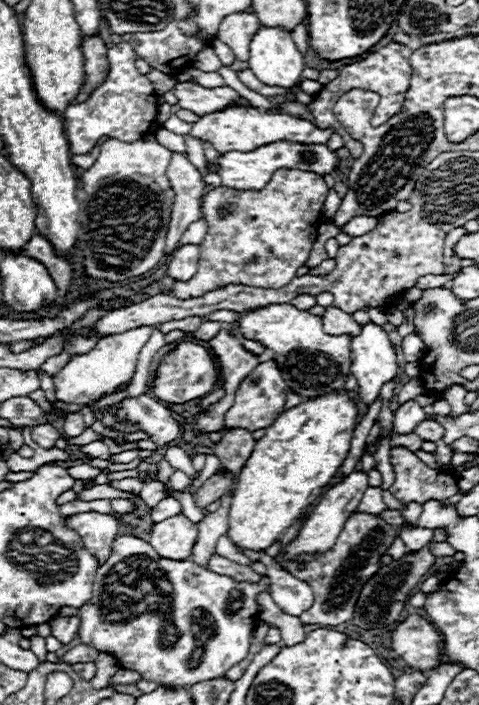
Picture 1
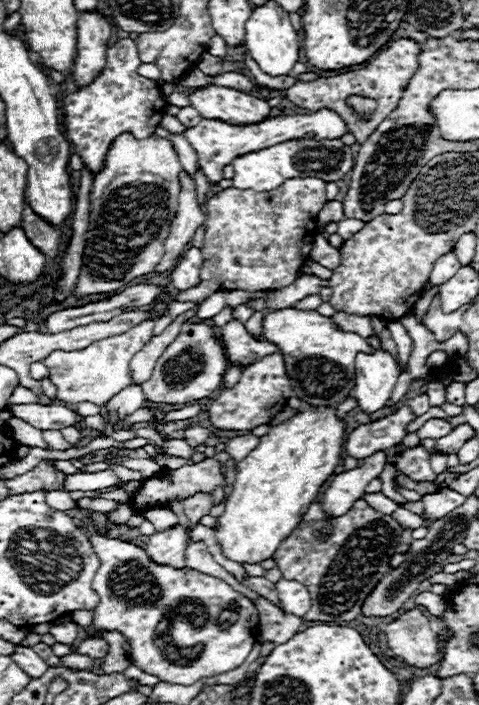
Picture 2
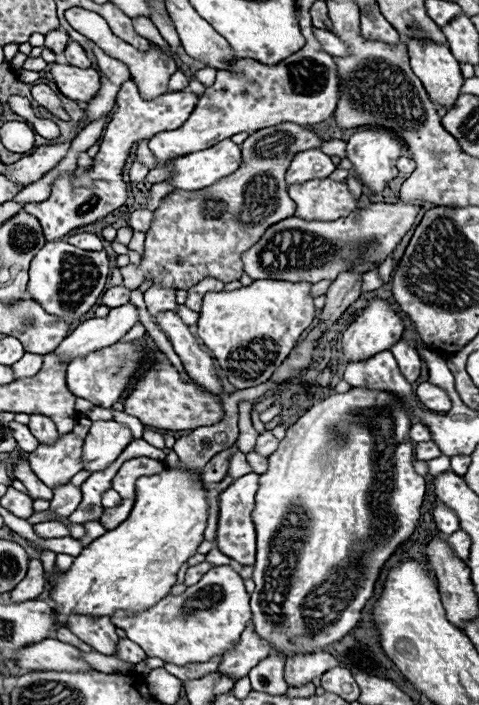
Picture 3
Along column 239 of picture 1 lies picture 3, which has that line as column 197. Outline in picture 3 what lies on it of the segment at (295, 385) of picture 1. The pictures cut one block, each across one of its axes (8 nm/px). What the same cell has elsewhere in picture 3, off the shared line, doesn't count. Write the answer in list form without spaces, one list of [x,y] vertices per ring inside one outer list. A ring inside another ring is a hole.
[[[264,278],[232,292],[206,292],[196,334],[212,350],[232,386],[244,390],[266,382],[276,366],[280,366],[284,358],[294,350],[302,332],[310,328],[316,316],[310,288],[310,282]],[[262,340],[274,340],[280,346],[280,354],[266,354]]]

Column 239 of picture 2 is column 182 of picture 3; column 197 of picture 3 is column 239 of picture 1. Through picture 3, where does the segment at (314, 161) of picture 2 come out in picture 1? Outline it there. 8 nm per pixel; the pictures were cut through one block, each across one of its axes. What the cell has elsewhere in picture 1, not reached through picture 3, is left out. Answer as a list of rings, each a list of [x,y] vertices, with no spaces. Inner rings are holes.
[[[276,142],[266,144],[262,148],[256,148],[252,152],[228,152],[220,156],[222,170],[218,172],[222,176],[222,184],[236,190],[262,190],[270,180],[272,174],[280,168],[290,170],[306,170],[316,172],[320,176],[332,174],[338,168],[340,156],[330,150],[326,144],[288,144],[288,142]]]

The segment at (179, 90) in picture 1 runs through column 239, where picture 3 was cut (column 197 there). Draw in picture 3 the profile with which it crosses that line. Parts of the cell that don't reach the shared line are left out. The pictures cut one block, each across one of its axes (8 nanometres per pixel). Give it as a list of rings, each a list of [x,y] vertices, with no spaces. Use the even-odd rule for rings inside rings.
[[[132,80],[122,84],[122,88],[116,96],[118,108],[112,114],[112,120],[108,122],[108,126],[102,134],[100,152],[94,158],[94,168],[82,172],[82,176],[80,176],[80,172],[74,172],[74,174],[66,174],[66,176],[58,178],[52,184],[52,192],[50,192],[48,200],[30,202],[24,206],[24,210],[28,214],[38,218],[46,240],[48,242],[60,240],[60,238],[68,236],[72,230],[94,224],[100,218],[114,212],[116,208],[120,208],[128,198],[126,182],[122,180],[122,168],[126,164],[130,148],[142,138],[152,138],[158,132],[174,130],[174,128],[182,126],[188,120],[190,112],[196,108],[196,104],[198,104],[198,94],[194,94],[194,92],[166,92],[154,100],[142,100],[138,86]]]

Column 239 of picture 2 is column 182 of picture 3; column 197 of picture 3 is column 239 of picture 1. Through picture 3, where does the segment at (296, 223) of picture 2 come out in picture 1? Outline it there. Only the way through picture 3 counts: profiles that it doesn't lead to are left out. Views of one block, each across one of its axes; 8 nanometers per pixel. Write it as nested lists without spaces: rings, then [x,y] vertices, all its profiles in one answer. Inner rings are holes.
[[[300,170],[276,172],[262,190],[212,188],[202,200],[202,218],[208,222],[208,234],[198,246],[198,272],[188,282],[174,282],[174,296],[180,300],[198,298],[226,284],[248,284],[254,288],[282,288],[290,284],[316,242],[326,194],[328,186],[320,174]]]

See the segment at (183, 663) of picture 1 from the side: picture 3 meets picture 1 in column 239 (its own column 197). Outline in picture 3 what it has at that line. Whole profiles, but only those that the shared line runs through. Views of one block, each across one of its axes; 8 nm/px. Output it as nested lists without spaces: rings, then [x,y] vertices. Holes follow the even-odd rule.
[[[214,566],[198,584],[188,586],[186,592],[178,596],[168,594],[140,616],[126,616],[126,612],[120,612],[114,618],[114,624],[126,630],[128,638],[136,642],[148,658],[160,658],[176,666],[208,662],[212,656],[224,656],[234,648],[248,622],[250,594],[232,566]]]

